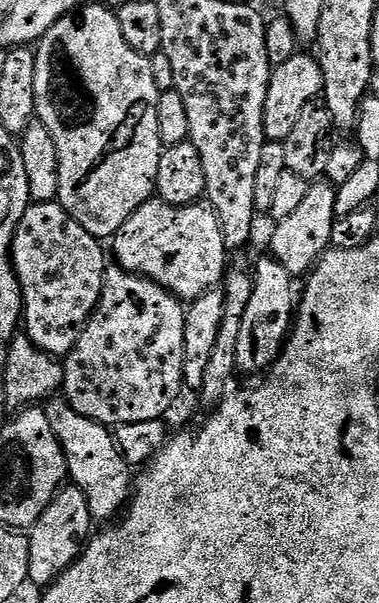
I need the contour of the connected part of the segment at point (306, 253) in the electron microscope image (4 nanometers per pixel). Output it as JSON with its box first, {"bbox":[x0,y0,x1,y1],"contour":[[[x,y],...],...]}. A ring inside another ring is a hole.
{"bbox":[270,179,337,279],"contour":[[[327,179],[320,180],[308,188],[305,200],[289,215],[289,219],[278,222],[271,233],[270,256],[277,258],[285,269],[296,279],[303,279],[310,274],[311,270],[323,254],[332,248],[331,236],[333,235],[333,223],[335,222],[335,208],[337,207],[336,186],[330,185]]]}

